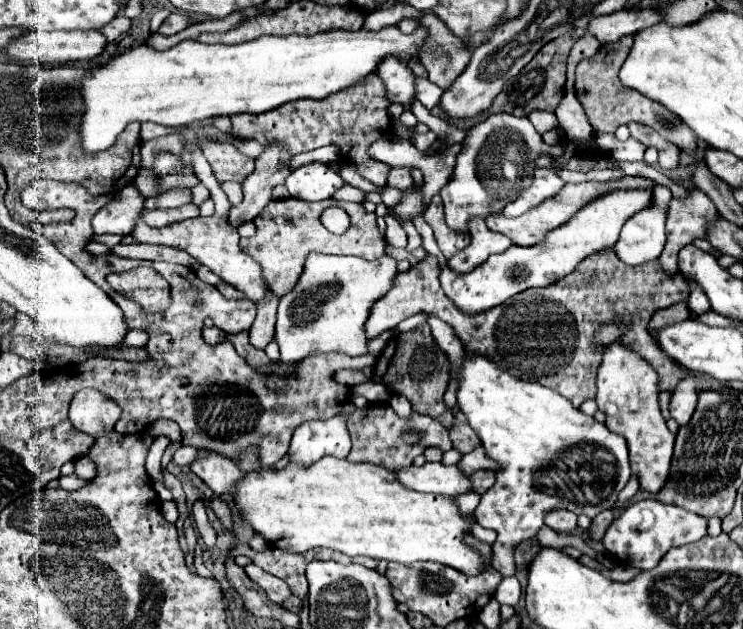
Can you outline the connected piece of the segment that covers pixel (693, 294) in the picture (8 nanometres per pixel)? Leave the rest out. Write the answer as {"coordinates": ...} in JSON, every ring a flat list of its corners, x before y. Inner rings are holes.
{"coordinates":[[684,275,684,279,686,279,688,285,690,285,690,297,688,297,688,301,686,301,686,303,688,303,688,309,694,311,696,315,706,313,706,311,710,309,710,301,708,301,704,289,702,289,696,281,692,281,692,277,686,277,686,275]]}

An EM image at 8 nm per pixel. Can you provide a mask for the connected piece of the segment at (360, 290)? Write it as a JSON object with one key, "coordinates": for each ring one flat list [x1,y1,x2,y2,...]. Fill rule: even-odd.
{"coordinates":[[310,253,306,269,298,285,280,299,276,337,284,363,296,363,316,353,346,353,364,355,368,353,368,339,364,335,364,321,370,305,382,293,388,293,396,277,396,259,384,255,376,261,364,261,358,257,322,255]]}

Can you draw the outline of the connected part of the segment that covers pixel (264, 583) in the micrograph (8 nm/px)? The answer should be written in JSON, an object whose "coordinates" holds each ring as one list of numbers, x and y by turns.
{"coordinates":[[250,563,250,565,244,567,244,571,246,571,246,575,248,575,260,589,266,591,266,595,268,595,268,599,270,599,272,603,282,605,282,601,284,601,286,597,290,597,290,589,288,589,286,581,282,581,282,579,270,575,270,573,266,573,266,571,260,569,258,565]]}

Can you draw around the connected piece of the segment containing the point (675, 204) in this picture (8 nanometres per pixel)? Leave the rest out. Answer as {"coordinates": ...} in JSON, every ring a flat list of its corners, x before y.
{"coordinates":[[691,189,691,194,684,201,675,198,670,201,670,211,668,211,668,219,666,219,666,237,668,237,668,241,666,241,666,247,660,255,660,259,658,259,662,269,666,269,666,275,672,275,672,273,678,271,678,251,684,245,692,243,694,239,706,237,706,223,714,221,716,215,718,215,714,203,702,191]]}

